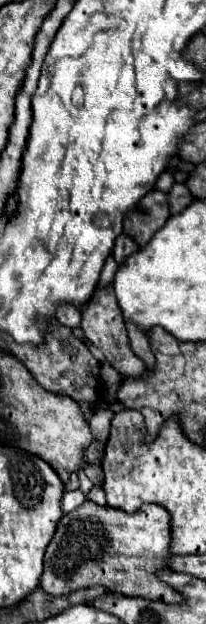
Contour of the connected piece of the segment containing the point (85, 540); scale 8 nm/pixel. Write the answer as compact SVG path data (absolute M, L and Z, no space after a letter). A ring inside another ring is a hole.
M90 500L84 502L78 510L64 514L58 520L56 532L46 546L44 554L44 572L40 576L40 588L50 596L64 596L80 588L88 586L104 586L110 592L144 598L144 600L160 600L160 602L182 602L182 596L176 590L170 590L164 582L156 578L156 570L168 568L166 558L170 556L170 518L166 510L158 504L142 504L136 512L128 514L118 508L98 506Z

